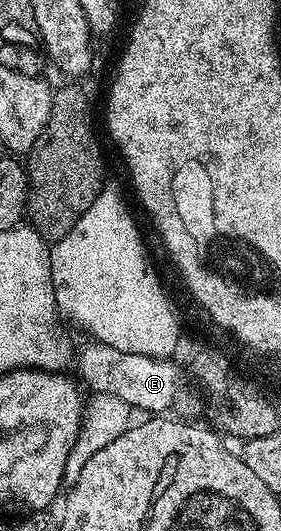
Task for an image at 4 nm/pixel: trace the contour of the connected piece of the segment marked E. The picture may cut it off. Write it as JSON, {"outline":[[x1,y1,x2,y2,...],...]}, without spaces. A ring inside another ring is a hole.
{"outline":[[90,342,90,343,91,344,87,344,84,346,83,353,81,353,80,356,78,353,77,364,79,360,79,376,80,377,78,376,78,379,82,381,84,385,86,385,85,383,87,383,88,386,91,387,90,391,92,393,100,392,101,394,113,394,113,398,121,398,123,399,123,401,129,402,129,406,131,407,131,409,139,411,139,408,140,408,141,411,147,412,143,414,170,413,167,411,169,411,170,408,173,407,174,404,177,403,178,400,181,399,182,396,186,394,188,377,185,375,185,372,184,372,185,377,183,377,183,372,181,369,178,368,177,365,174,364,176,362,174,359,168,358,166,360,154,360,153,358,149,358,148,356,142,356,141,354,129,354,128,352,122,352,121,350,117,350,116,348,114,348,113,346,109,346,108,344,101,344,98,342]]}

